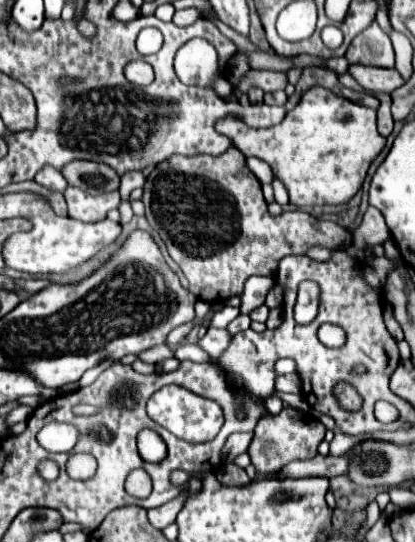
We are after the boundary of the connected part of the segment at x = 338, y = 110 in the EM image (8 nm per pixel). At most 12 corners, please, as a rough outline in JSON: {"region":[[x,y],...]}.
{"region":[[319,85],[271,129],[219,119],[297,207],[349,203],[377,111]]}

